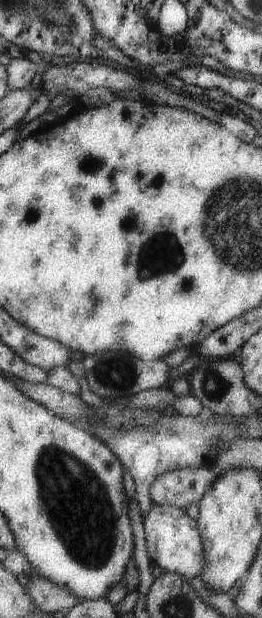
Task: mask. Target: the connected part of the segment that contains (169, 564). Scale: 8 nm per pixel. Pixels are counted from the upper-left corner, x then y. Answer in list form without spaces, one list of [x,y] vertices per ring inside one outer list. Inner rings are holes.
[[[153,504],[143,516],[143,530],[147,547],[147,557],[152,565],[159,566],[169,573],[175,572],[182,578],[189,579],[201,574],[203,552],[201,538],[196,522],[191,520],[183,509],[167,504]]]

